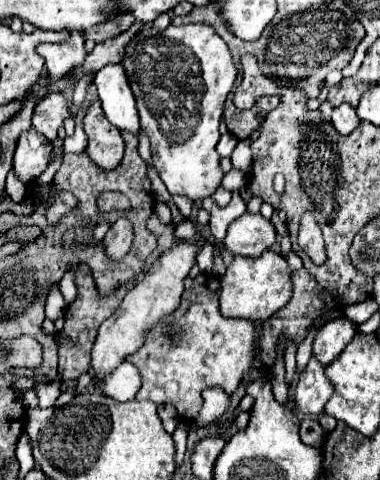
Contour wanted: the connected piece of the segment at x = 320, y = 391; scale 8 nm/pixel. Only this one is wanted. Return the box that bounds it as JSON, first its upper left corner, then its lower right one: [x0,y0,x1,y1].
[296,356,332,414]

